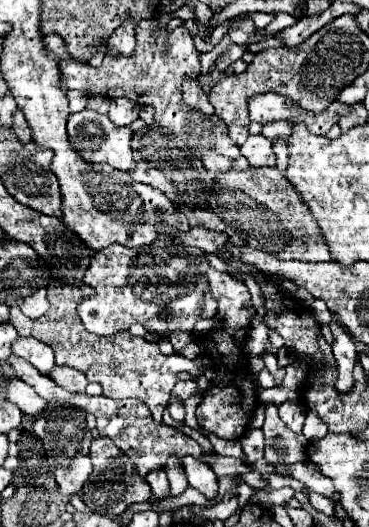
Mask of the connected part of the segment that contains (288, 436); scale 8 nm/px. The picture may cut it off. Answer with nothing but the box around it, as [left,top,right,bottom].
[265,403,309,467]

